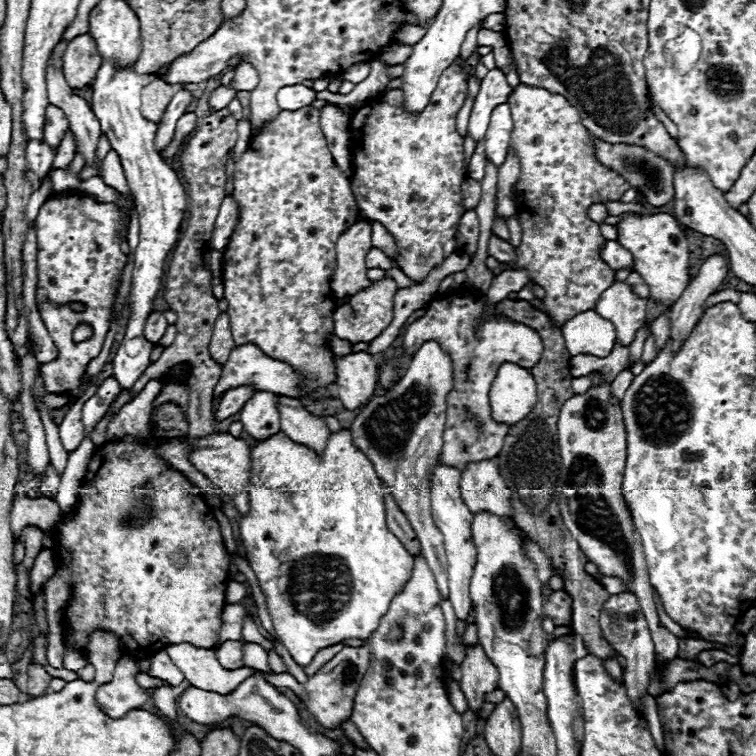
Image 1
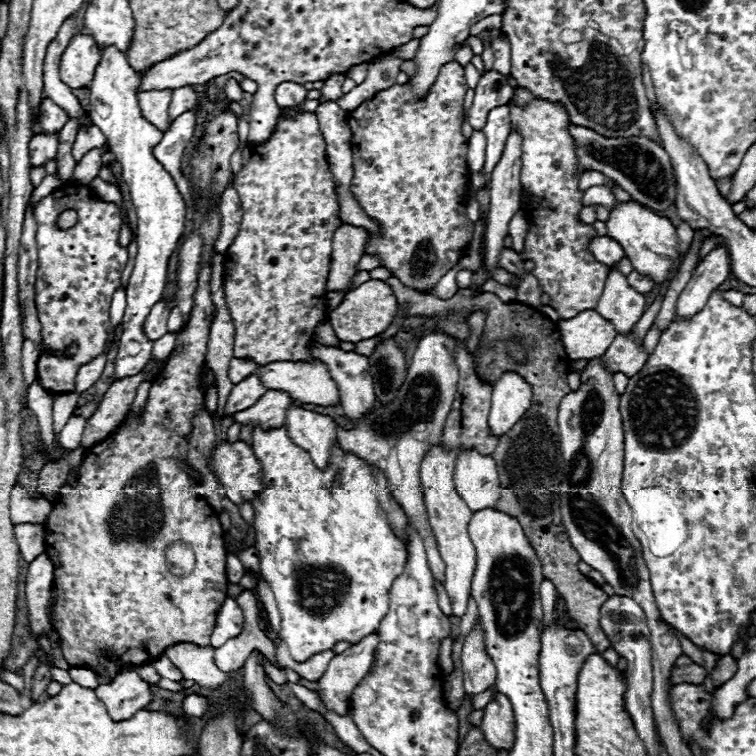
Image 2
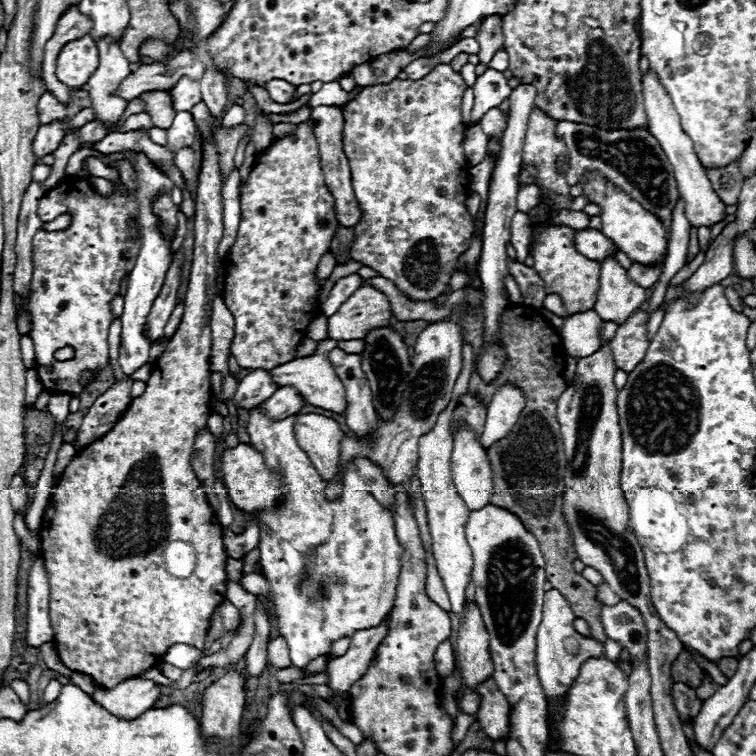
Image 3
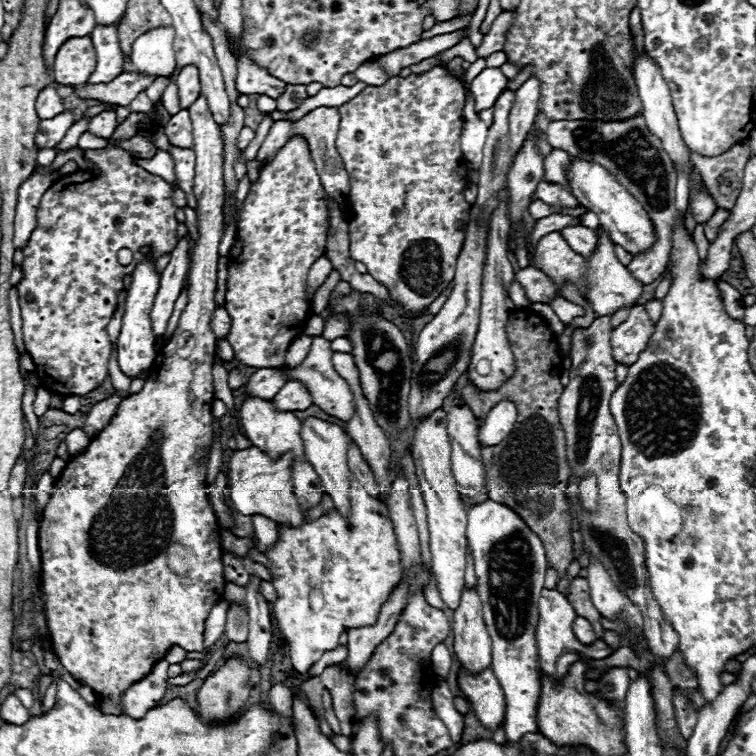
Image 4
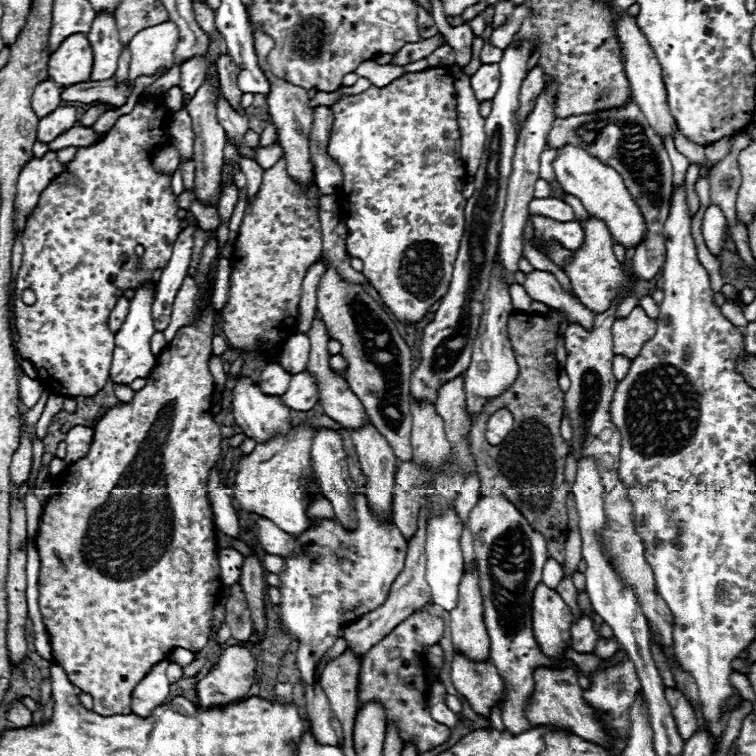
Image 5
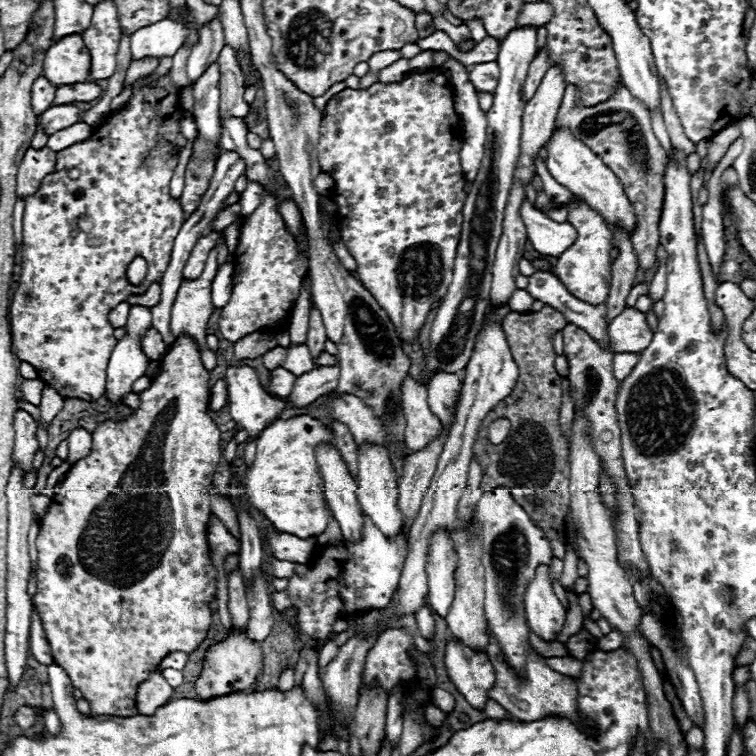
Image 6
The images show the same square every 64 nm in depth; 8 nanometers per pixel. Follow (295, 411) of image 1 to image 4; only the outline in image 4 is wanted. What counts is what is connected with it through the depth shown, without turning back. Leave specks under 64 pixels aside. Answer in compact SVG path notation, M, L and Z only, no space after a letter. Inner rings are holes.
M308 416L308 418L302 422L300 438L302 438L302 442L304 442L306 458L308 458L308 462L312 464L314 472L318 474L320 484L322 484L324 490L332 496L334 506L336 506L344 516L348 516L348 512L350 512L350 502L348 502L348 476L350 476L350 470L348 470L348 464L346 464L346 448L348 448L348 442L350 442L350 440L348 440L348 434L346 434L338 424L332 424L332 422L326 422L326 420Z

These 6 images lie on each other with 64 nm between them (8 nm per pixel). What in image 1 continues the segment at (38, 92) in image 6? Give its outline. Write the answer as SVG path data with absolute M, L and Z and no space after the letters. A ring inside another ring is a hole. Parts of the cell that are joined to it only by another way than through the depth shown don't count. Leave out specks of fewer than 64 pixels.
M48 106L46 108L46 124L44 124L44 140L48 142L48 146L52 146L52 152L58 152L58 146L66 134L66 130L70 128L66 114L56 108L56 106Z

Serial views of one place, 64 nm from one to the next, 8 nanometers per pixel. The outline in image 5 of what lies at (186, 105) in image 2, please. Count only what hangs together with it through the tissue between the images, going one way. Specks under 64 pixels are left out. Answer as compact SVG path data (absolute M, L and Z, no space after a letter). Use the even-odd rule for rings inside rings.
M192 58L192 60L182 64L182 70L180 70L180 90L182 90L184 104L188 104L188 100L192 100L196 90L202 86L204 72L206 72L206 62L202 58Z

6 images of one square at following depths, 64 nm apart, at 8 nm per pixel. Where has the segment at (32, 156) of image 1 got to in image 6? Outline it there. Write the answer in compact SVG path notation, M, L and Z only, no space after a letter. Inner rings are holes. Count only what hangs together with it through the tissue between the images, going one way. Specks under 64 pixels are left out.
M60 104L60 106L52 106L48 108L42 116L40 116L40 124L46 136L52 136L58 130L64 130L72 124L76 124L80 120L80 110L74 104Z

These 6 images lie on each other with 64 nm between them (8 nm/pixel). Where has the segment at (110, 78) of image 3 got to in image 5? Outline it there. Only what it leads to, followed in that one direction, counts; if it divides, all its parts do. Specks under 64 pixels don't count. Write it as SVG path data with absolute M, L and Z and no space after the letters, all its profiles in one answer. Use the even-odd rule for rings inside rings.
M108 12L98 14L96 20L92 22L92 30L88 32L88 40L94 52L94 66L92 66L90 80L112 78L118 68L118 58L122 52L114 16Z

